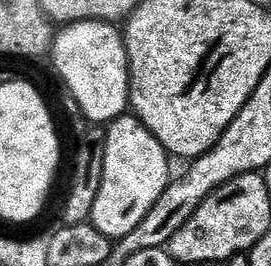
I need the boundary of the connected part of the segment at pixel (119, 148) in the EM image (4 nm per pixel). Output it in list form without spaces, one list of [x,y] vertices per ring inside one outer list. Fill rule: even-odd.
[[[136,115],[118,116],[108,125],[104,133],[105,161],[103,162],[103,178],[93,199],[91,223],[104,236],[116,242],[122,236],[131,234],[143,218],[159,202],[163,190],[171,183],[169,163],[171,157],[165,147],[158,142],[146,124],[141,123]]]

